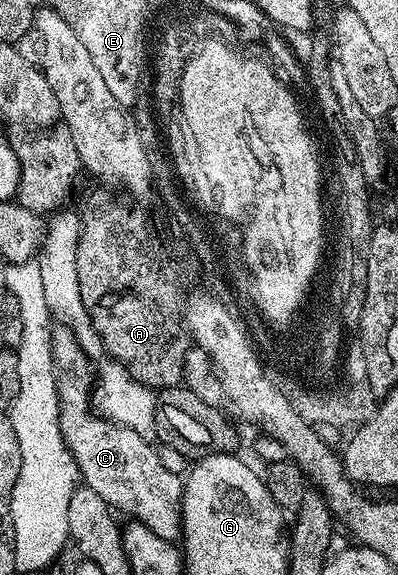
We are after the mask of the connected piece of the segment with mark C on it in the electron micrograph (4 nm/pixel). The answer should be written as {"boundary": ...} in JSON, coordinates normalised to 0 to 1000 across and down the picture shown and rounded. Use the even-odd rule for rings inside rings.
{"boundary":[[[138,570],[131,579],[136,597],[136,638],[146,652],[146,734],[166,779],[181,784],[186,802],[214,849],[241,854],[251,868],[299,894],[319,892],[319,901],[349,906],[372,923],[402,930],[402,937],[445,943],[457,932],[457,845],[450,824],[420,819],[402,805],[394,779],[369,762],[342,757],[309,739],[289,739],[249,722],[231,710],[231,656],[216,637],[216,621],[171,574]]]}

